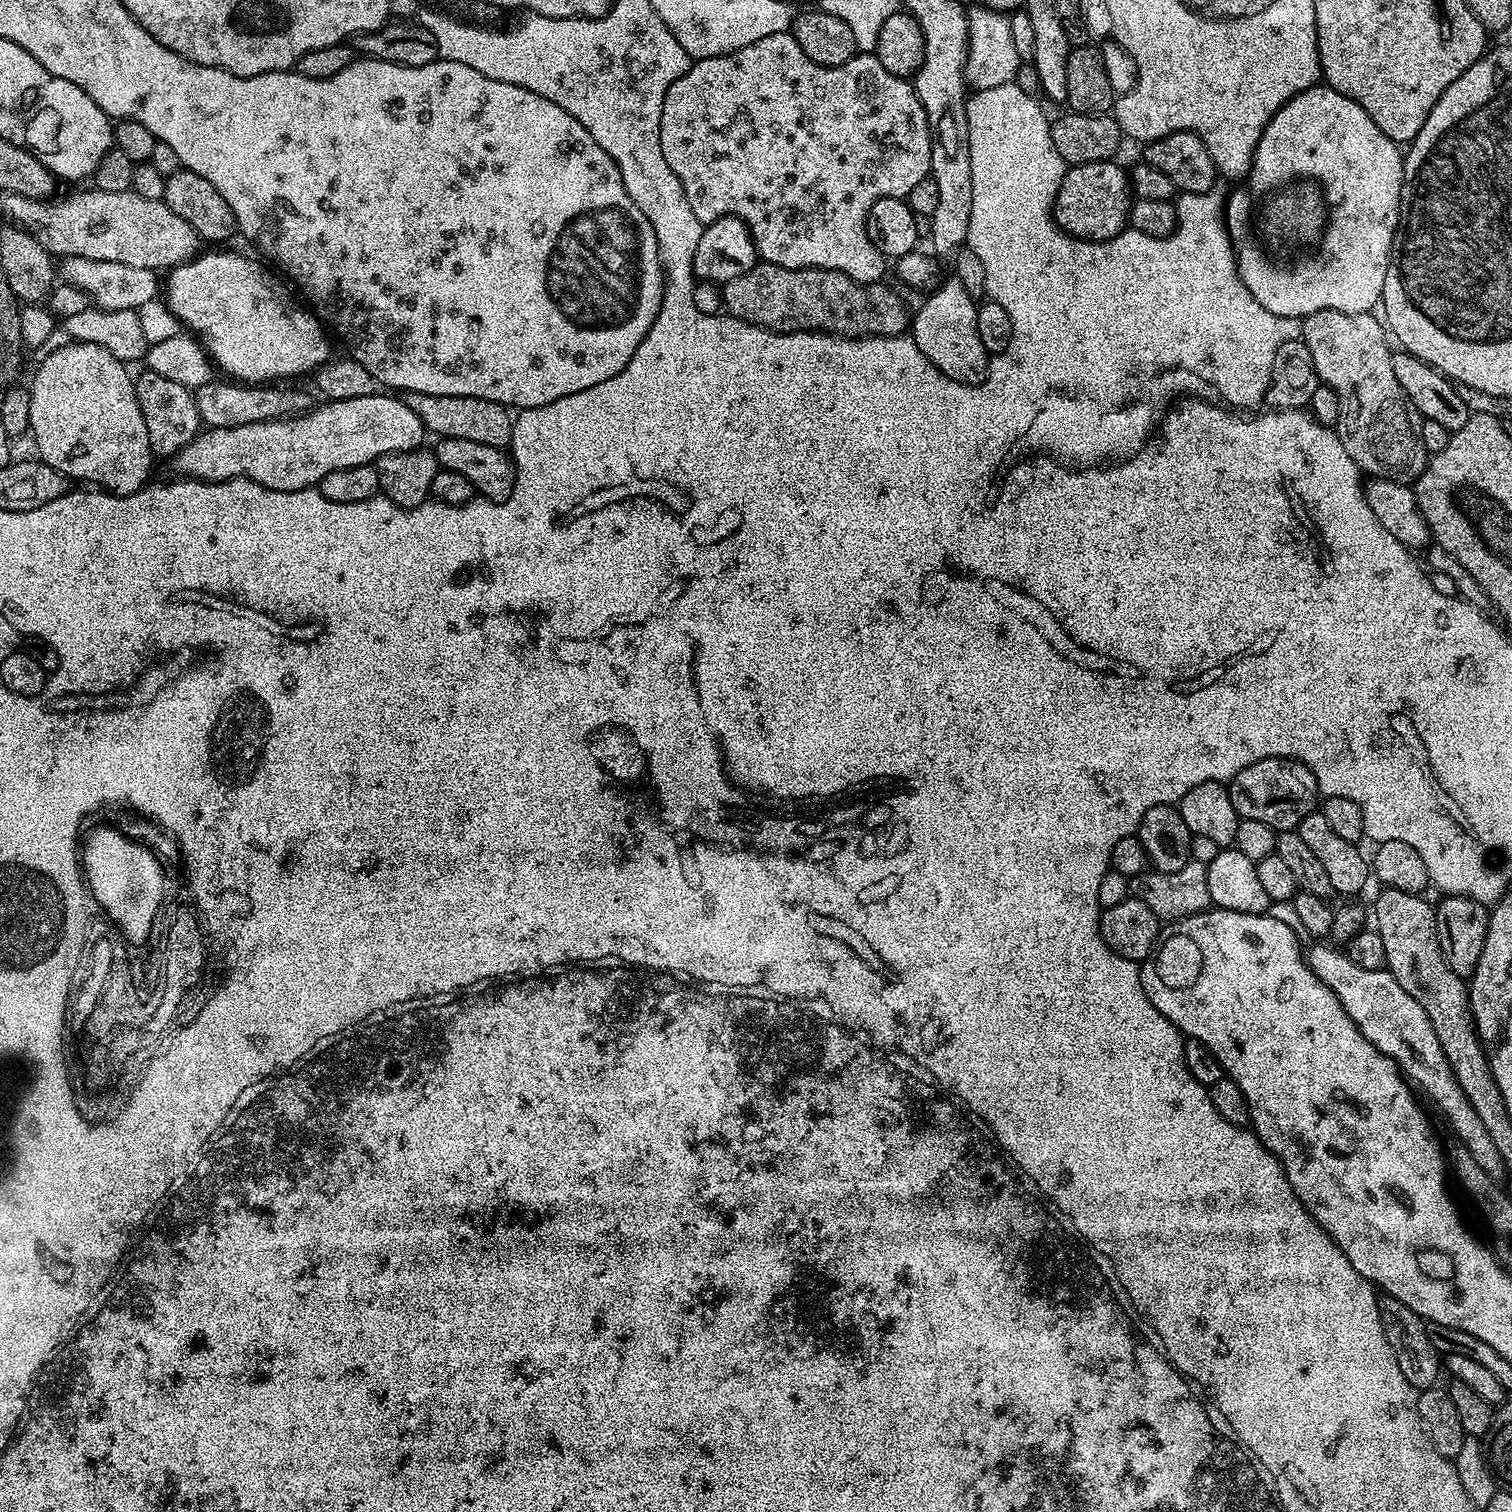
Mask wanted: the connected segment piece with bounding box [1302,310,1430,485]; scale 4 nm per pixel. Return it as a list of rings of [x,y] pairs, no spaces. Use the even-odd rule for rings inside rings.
[[[1318,310],[1303,317],[1302,339],[1310,350],[1310,358],[1314,358],[1314,370],[1320,375],[1320,382],[1330,385],[1334,394],[1338,394],[1338,422],[1334,431],[1342,446],[1346,446],[1346,454],[1350,454],[1361,473],[1369,477],[1381,476],[1411,485],[1424,473],[1430,459],[1426,446],[1420,441],[1422,417],[1409,402],[1402,386],[1398,386],[1398,378],[1394,378],[1393,349],[1388,348],[1385,325],[1374,317],[1372,312],[1346,314],[1338,310]]]

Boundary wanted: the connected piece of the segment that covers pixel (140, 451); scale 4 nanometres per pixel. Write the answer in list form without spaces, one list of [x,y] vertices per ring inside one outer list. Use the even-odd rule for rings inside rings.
[[[66,342],[62,348],[56,348],[40,365],[36,368],[36,377],[30,383],[30,437],[36,443],[35,455],[46,461],[50,466],[54,466],[54,470],[58,470],[64,476],[67,476],[69,481],[85,480],[85,485],[99,486],[101,489],[107,490],[117,496],[129,496],[140,491],[149,483],[148,475],[152,472],[152,463],[154,457],[152,455],[152,447],[150,446],[150,438],[146,434],[146,418],[142,418],[142,410],[138,406],[138,394],[136,393],[136,382],[133,373],[128,373],[129,370],[126,364],[120,361],[112,353],[108,353],[100,345]]]

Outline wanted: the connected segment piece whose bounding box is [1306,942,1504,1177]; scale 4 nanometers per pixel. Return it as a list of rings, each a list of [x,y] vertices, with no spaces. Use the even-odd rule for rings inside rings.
[[[1316,942],[1306,952],[1308,969],[1328,986],[1342,1002],[1342,1010],[1355,1022],[1356,1028],[1373,1046],[1382,1050],[1390,1059],[1394,1060],[1400,1071],[1413,1085],[1420,1084],[1421,1093],[1428,1092],[1428,1096],[1440,1107],[1445,1118],[1452,1123],[1452,1130],[1457,1141],[1469,1150],[1471,1157],[1486,1170],[1486,1174],[1499,1177],[1504,1163],[1498,1154],[1490,1134],[1486,1134],[1486,1126],[1482,1126],[1482,1118],[1478,1118],[1474,1106],[1462,1094],[1462,1086],[1454,1078],[1454,1070],[1442,1054],[1442,1046],[1438,1042],[1438,1034],[1434,1034],[1434,1026],[1430,1026],[1430,1018],[1426,1018],[1426,1010],[1398,986],[1392,973],[1379,968],[1366,970],[1350,962],[1350,958],[1339,947],[1328,942]],[[1332,947],[1332,948],[1331,948]],[[1340,951],[1340,952],[1339,952]]]

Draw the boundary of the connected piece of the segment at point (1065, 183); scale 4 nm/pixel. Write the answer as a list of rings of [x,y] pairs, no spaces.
[[[1099,160],[1074,164],[1065,171],[1058,186],[1058,194],[1052,207],[1052,219],[1056,221],[1061,232],[1075,236],[1078,240],[1112,240],[1118,233],[1125,231],[1133,199],[1129,177],[1125,169],[1123,172],[1116,162]]]

